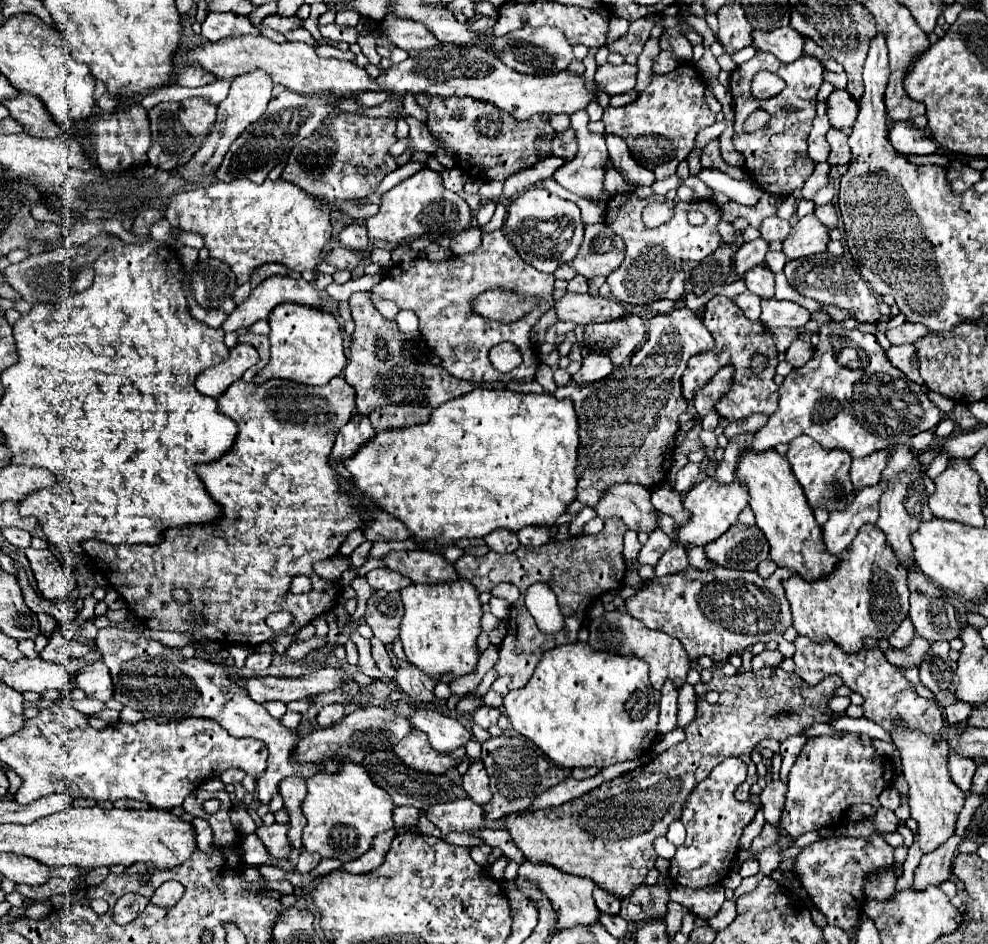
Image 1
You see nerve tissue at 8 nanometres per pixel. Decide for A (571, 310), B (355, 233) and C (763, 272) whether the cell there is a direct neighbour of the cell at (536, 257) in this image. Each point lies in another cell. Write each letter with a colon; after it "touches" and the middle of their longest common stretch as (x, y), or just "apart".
A: apart
B: apart
C: apart

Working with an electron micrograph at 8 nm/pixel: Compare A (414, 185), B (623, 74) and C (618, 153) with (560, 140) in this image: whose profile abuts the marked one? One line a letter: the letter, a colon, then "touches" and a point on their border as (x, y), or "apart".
A: apart
B: apart
C: apart

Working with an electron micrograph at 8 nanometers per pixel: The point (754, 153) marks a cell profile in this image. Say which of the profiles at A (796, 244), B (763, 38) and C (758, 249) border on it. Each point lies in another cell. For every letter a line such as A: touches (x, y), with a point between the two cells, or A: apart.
A: apart
B: touches (779, 59)
C: apart

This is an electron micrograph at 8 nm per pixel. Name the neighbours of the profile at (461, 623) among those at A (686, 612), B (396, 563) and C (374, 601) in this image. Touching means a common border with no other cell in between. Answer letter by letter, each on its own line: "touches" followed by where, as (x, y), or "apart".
A: apart
B: touches (434, 583)
C: touches (403, 612)

